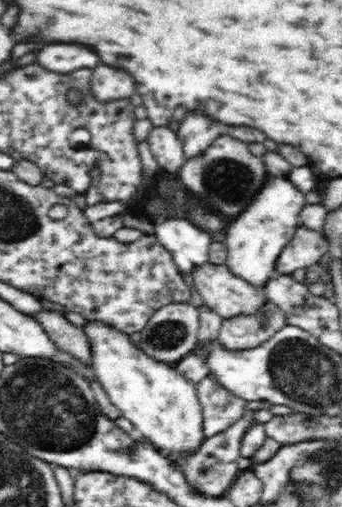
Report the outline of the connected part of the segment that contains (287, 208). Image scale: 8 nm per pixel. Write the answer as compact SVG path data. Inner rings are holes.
M268 174L257 197L241 215L229 220L230 225L225 229L228 251L225 265L229 270L262 291L263 285L276 275L277 257L301 226L300 213L305 205L305 194L293 185L289 176L271 177Z

